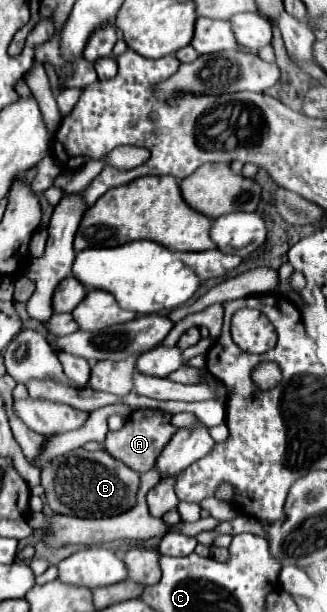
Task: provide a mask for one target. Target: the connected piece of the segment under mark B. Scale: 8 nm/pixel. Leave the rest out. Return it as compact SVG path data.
M77 449L69 455L55 457L41 471L41 485L47 495L49 507L59 515L103 519L129 511L137 503L137 491L141 485L141 473L111 457L107 451Z

